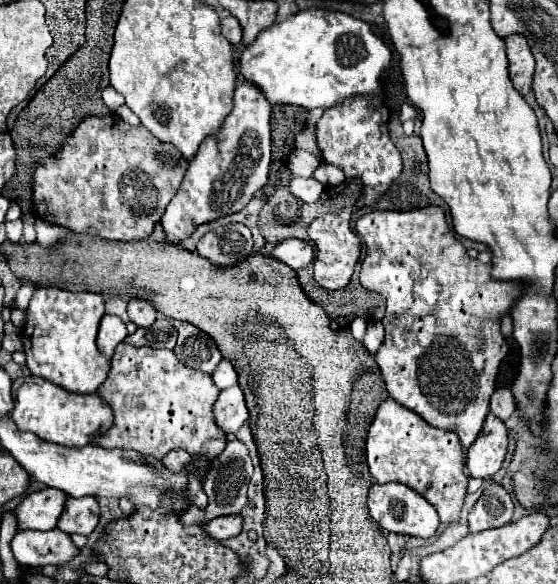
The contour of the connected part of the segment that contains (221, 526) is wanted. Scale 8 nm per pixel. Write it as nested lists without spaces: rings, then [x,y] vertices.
[[[226,515],[226,517],[218,517],[218,519],[212,519],[206,523],[206,533],[212,535],[214,539],[220,539],[220,541],[226,541],[226,539],[232,539],[236,537],[240,531],[242,531],[242,523],[244,517],[242,515]]]

